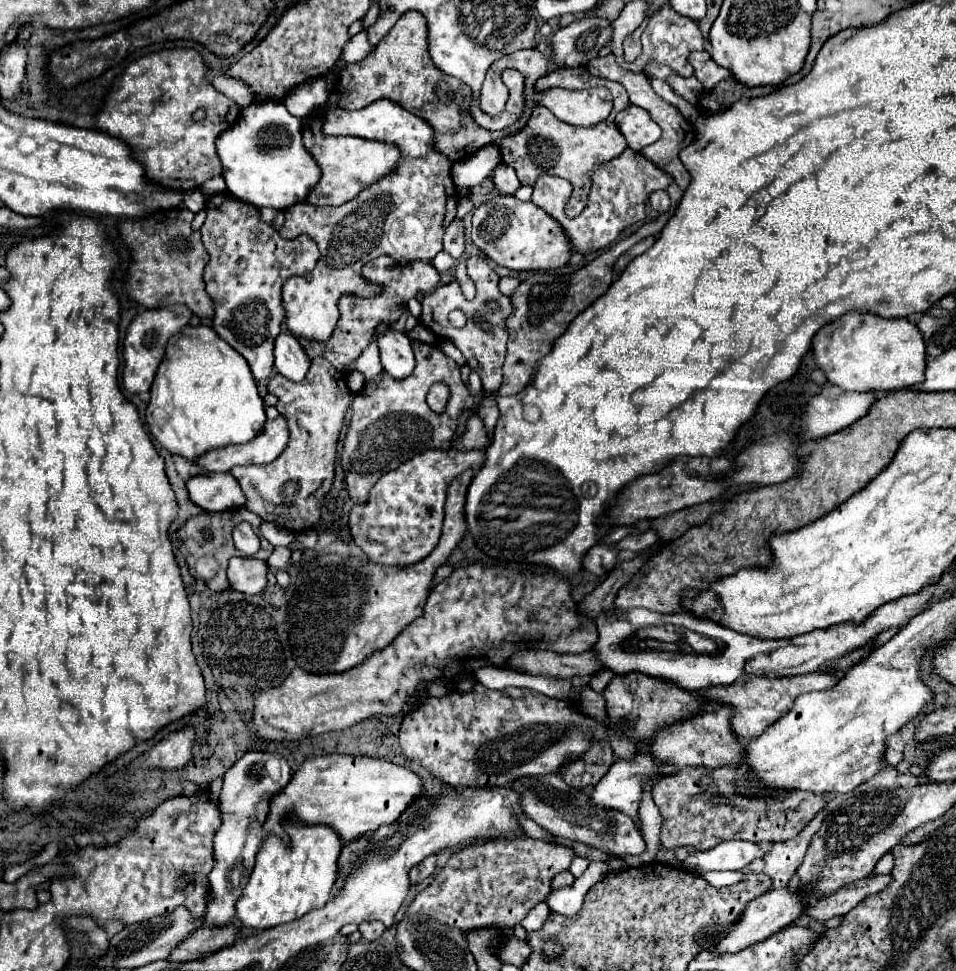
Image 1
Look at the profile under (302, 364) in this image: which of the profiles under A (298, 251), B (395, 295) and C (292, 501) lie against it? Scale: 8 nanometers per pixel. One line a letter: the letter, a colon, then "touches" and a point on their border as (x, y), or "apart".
A: touches (273, 349)
B: touches (303, 349)
C: touches (291, 379)

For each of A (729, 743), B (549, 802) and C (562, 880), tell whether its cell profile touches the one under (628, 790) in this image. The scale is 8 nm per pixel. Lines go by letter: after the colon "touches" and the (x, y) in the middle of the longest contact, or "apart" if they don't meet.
A: touches (656, 756)
B: touches (619, 810)
C: apart

